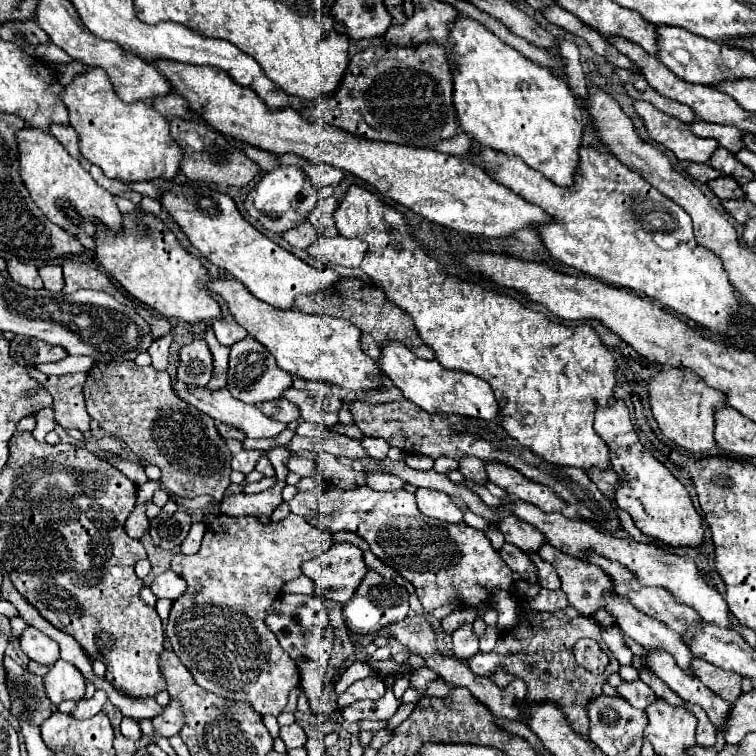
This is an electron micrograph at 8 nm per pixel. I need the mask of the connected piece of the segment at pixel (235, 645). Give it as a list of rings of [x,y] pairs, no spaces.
[[[207,512],[203,522],[205,536],[201,550],[195,556],[177,554],[171,560],[171,570],[187,582],[187,590],[173,602],[165,634],[171,640],[173,652],[203,690],[229,700],[247,702],[261,716],[279,716],[287,706],[291,688],[299,686],[299,670],[289,654],[281,650],[273,632],[265,626],[265,610],[281,596],[281,586],[285,582],[301,576],[301,562],[323,554],[333,542],[331,538],[325,538],[323,530],[307,524],[303,516],[297,514],[289,514],[279,522],[261,524],[253,516],[233,518]]]

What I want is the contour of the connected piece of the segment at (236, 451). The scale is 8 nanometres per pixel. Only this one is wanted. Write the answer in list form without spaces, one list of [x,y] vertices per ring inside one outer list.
[[[227,440],[227,446],[233,452],[233,470],[239,470],[243,474],[249,474],[255,468],[257,460],[263,456],[263,450],[245,450],[239,440]]]

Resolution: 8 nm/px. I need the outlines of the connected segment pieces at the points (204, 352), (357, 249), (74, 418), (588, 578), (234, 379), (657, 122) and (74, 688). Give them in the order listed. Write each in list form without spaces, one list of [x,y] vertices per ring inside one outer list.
[[[195,340],[179,350],[177,380],[187,386],[205,386],[213,374],[213,358],[205,340]]]
[[[317,238],[315,244],[309,246],[309,254],[323,264],[337,264],[345,268],[359,268],[367,246],[361,238]]]
[[[27,366],[27,372],[33,374],[37,382],[45,386],[45,390],[53,396],[53,410],[55,410],[55,420],[59,426],[65,430],[77,428],[81,432],[89,432],[89,414],[85,410],[83,402],[83,386],[85,386],[85,372],[77,374],[65,374],[65,376],[47,376],[41,374],[37,368]]]
[[[549,542],[541,544],[537,554],[545,562],[555,566],[561,578],[561,588],[573,608],[577,608],[585,616],[605,608],[605,604],[601,602],[601,592],[613,590],[613,584],[609,582],[609,578],[605,578],[603,570],[597,570],[597,566],[589,566],[585,560],[563,554]]]
[[[247,336],[239,342],[235,342],[231,346],[231,354],[229,354],[229,378],[227,378],[227,388],[233,394],[233,398],[243,400],[247,404],[261,404],[261,402],[269,402],[269,400],[277,400],[285,388],[289,388],[293,382],[291,374],[283,372],[273,354],[259,344],[255,338]]]
[[[635,100],[633,108],[639,114],[639,118],[645,122],[649,136],[655,142],[663,144],[667,150],[671,150],[677,156],[677,160],[707,162],[713,150],[717,148],[717,142],[695,136],[689,130],[689,124],[677,122],[677,118],[673,120],[667,114],[661,114],[661,110],[657,110],[649,102]]]
[[[55,662],[53,668],[43,676],[45,694],[51,704],[61,704],[63,700],[81,700],[85,696],[85,678],[69,662]]]

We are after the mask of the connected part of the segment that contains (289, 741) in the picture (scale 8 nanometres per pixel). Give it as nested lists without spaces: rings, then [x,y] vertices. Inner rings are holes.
[[[291,724],[291,726],[281,726],[281,740],[285,742],[287,748],[297,748],[297,746],[303,746],[307,736],[303,732],[303,728],[299,724]]]

